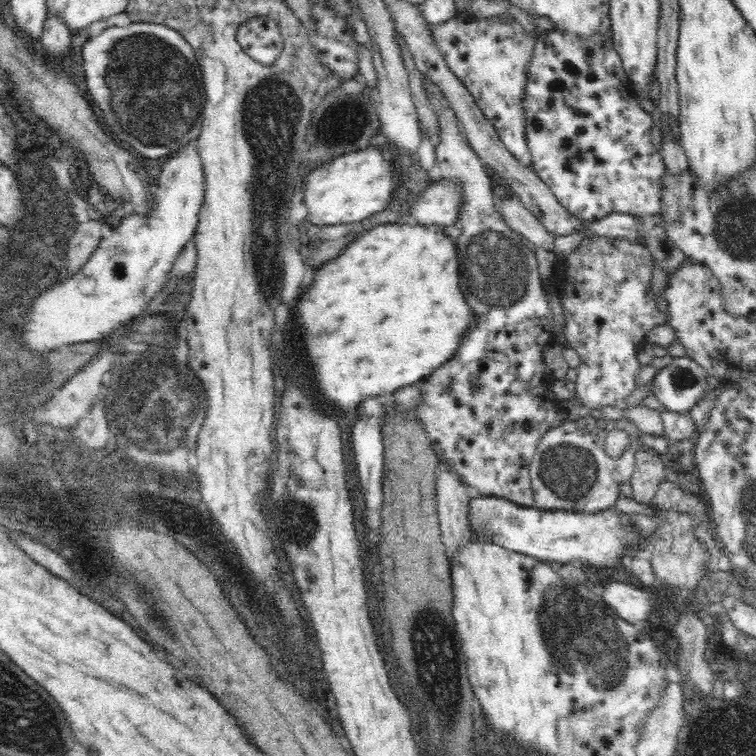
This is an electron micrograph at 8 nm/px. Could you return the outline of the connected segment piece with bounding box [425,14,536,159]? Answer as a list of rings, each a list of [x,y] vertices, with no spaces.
[[[462,14],[443,21],[426,21],[425,30],[447,70],[466,87],[507,149],[517,159],[526,156],[529,152],[526,84],[536,44],[532,33],[512,16],[510,20],[504,16],[473,16],[466,20]]]

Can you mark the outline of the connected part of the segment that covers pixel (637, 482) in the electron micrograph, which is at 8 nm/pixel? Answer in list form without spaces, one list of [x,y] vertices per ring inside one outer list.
[[[643,448],[635,455],[635,472],[630,482],[633,499],[643,505],[651,505],[655,498],[658,484],[667,476],[666,458],[654,449]]]

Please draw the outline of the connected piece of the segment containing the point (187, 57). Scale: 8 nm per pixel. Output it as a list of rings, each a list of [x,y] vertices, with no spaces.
[[[144,21],[138,22],[138,24],[132,24],[128,28],[106,28],[104,32],[98,32],[96,36],[92,38],[86,38],[86,46],[84,46],[84,72],[86,76],[86,84],[88,84],[89,94],[94,94],[94,100],[100,104],[100,108],[104,110],[106,114],[106,120],[112,128],[113,134],[120,136],[120,140],[126,140],[128,144],[132,144],[136,148],[136,152],[148,156],[148,158],[160,158],[160,156],[170,156],[175,154],[181,147],[181,144],[185,145],[192,140],[197,140],[202,132],[202,124],[204,120],[203,108],[206,101],[205,88],[202,84],[203,75],[200,74],[198,68],[196,52],[194,47],[190,44],[190,41],[178,32],[178,29],[170,27],[164,23],[158,21]]]

